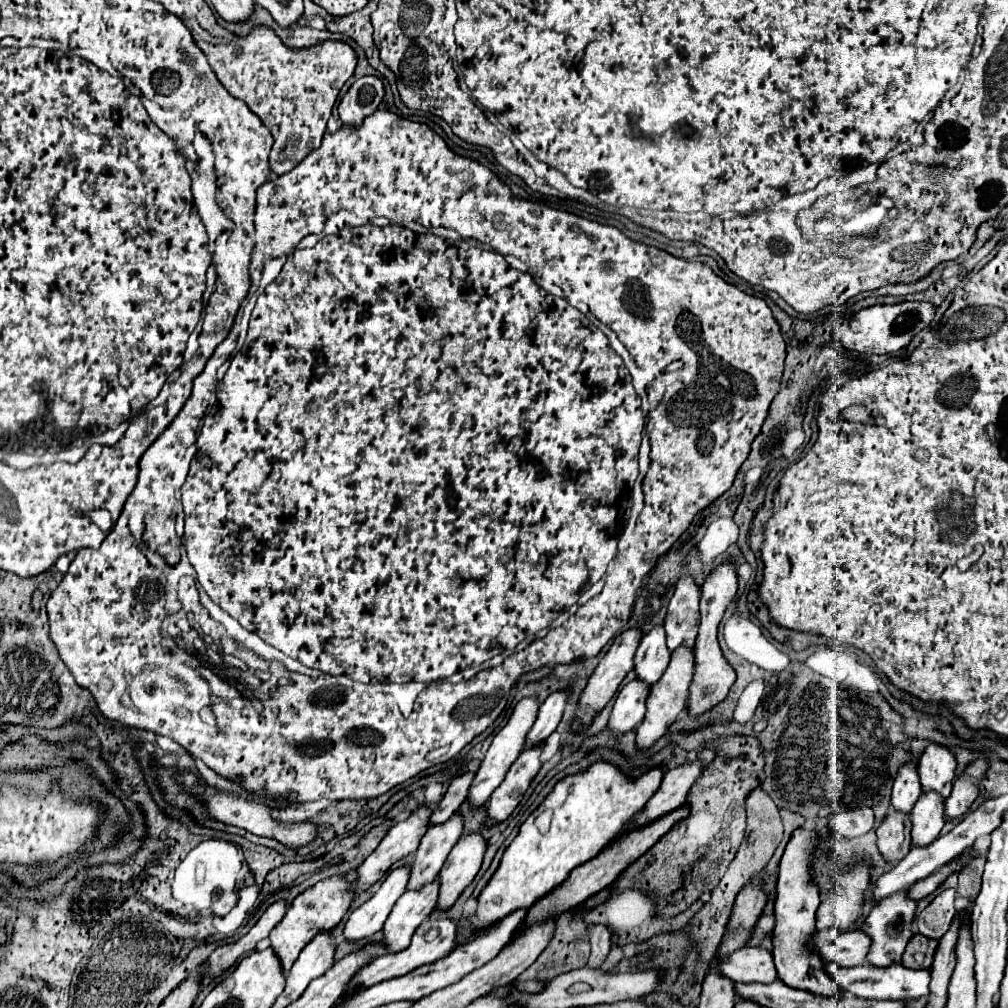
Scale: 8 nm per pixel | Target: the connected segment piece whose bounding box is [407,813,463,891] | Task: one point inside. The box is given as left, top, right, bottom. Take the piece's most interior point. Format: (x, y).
(438, 841)

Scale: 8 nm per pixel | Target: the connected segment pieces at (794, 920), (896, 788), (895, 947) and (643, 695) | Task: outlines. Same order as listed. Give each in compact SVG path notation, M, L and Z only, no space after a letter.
M797 829L783 853L779 865L779 881L777 881L777 901L775 901L775 929L773 929L773 959L779 979L793 987L805 989L819 997L843 997L843 991L823 973L823 961L819 961L817 953L809 953L807 941L811 941L811 933L815 931L815 911L819 907L819 889L811 883L809 877L809 857L813 851L813 833L807 829Z
M907 763L899 769L899 775L895 779L893 785L893 797L891 797L891 805L895 811L909 815L915 801L919 799L919 777L915 777L915 763Z
M907 891L895 893L891 899L883 899L881 903L877 903L873 907L873 911L867 915L861 931L869 937L871 945L867 951L867 965L871 967L889 967L893 963L901 963L901 955L909 943L909 939L913 937L911 925L913 925L913 917L915 917L915 907L917 901L907 901Z
M631 681L627 683L613 705L611 717L609 717L609 731L615 737L621 737L627 731L633 731L645 717L645 699L647 699L647 685L643 685L643 681Z

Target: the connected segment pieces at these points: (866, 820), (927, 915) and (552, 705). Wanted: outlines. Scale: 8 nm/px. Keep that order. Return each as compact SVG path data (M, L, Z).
M861 807L831 815L829 831L837 837L859 837L873 827L873 809Z
M945 889L941 891L917 917L917 929L921 935L929 937L929 939L941 939L953 917L955 917L955 907L953 907L953 889Z
M557 691L553 695L549 695L545 699L545 703L541 703L537 719L535 719L533 727L527 733L525 749L537 747L539 743L543 743L555 731L557 723L561 721L561 715L563 715L563 709L567 705L567 699L569 699L569 691Z

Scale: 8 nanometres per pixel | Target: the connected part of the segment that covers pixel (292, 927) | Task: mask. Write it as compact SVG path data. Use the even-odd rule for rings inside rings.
M329 877L325 881L319 881L315 887L307 889L305 893L301 893L289 907L289 913L285 913L285 917L273 927L269 939L271 939L271 949L275 951L275 955L279 957L283 971L287 973L291 969L291 965L297 961L301 949L313 941L313 937L319 931L329 931L333 929L343 915L347 913L351 901L353 901L353 891L349 891L351 879L349 877Z

